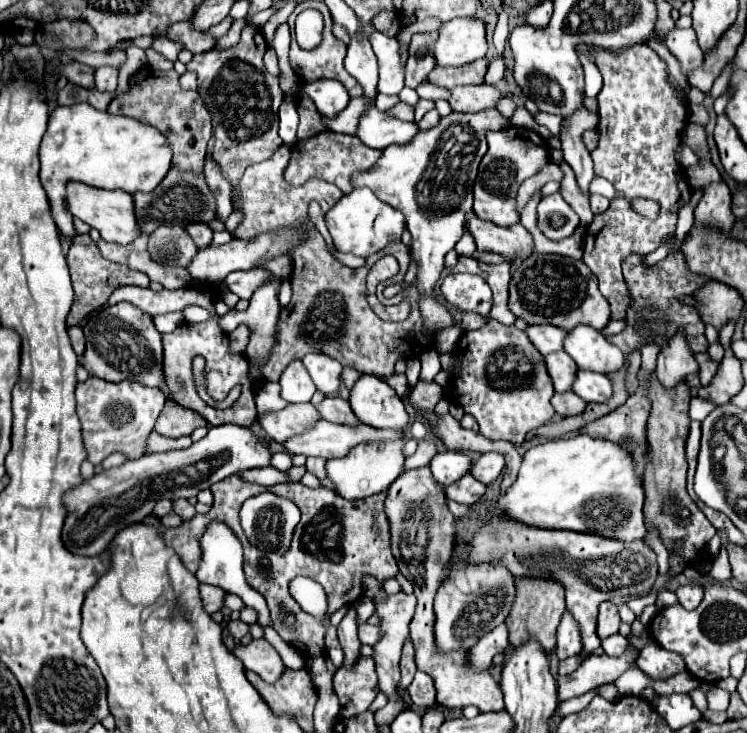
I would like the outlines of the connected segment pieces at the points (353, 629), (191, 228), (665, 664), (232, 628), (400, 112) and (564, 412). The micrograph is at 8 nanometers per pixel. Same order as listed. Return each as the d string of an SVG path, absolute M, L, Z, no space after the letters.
M341 621L337 627L337 635L339 635L339 643L345 651L345 665L349 667L359 657L359 647L361 647L361 643L357 639L357 623L355 621Z
M191 223L191 225L187 225L187 233L191 235L191 239L195 241L197 247L207 247L211 243L211 239L213 239L213 231L205 223Z
M647 643L639 657L637 657L637 667L649 675L651 679L667 679L675 673L685 671L685 663L677 653L671 653L655 643Z
M237 619L237 621L229 621L227 629L229 629L229 633L233 635L233 639L235 639L235 641L239 641L243 635L247 635L247 633L249 633L249 625L247 625L247 623L243 623L241 619Z
M397 103L393 109L387 111L387 115L401 119L401 121L413 121L413 107L409 107L405 103Z
M567 391L567 393L555 393L551 399L551 405L561 417L569 417L569 415L583 413L587 403L581 397L577 397L573 391Z

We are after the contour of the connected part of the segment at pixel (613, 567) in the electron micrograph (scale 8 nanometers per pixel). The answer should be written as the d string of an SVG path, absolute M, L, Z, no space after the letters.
M497 521L499 533L489 535L481 529L467 543L469 563L493 563L505 565L515 577L549 577L565 585L567 611L575 617L583 641L583 651L591 655L599 649L601 641L595 633L599 603L615 597L643 595L653 589L657 579L657 555L643 541L611 541L611 537L599 537L595 533L575 531L549 531L519 525L515 521Z

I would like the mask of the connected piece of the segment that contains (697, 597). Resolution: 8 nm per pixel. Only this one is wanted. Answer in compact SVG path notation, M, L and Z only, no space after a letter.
M687 583L687 585L677 587L675 595L679 597L679 603L685 609L695 609L703 599L703 587L699 583Z

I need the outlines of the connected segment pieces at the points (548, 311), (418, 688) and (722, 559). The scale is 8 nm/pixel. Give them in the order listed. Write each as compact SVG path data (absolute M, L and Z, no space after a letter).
M533 253L519 261L513 267L509 281L509 309L529 325L551 323L565 331L571 331L577 325L591 325L601 331L609 321L609 305L597 289L597 277L583 261L563 255Z
M417 671L415 677L413 677L413 683L407 687L407 693L411 697L411 701L415 705L421 705L421 707L429 707L429 705L435 705L435 687L433 687L433 679L423 673L423 671Z
M718 530L717 534L722 541L720 553L719 557L713 561L713 567L711 567L711 571L709 571L707 575L711 575L711 577L717 579L717 581L727 581L727 579L731 579L731 567L729 567L728 553L726 549L728 538L723 530Z

